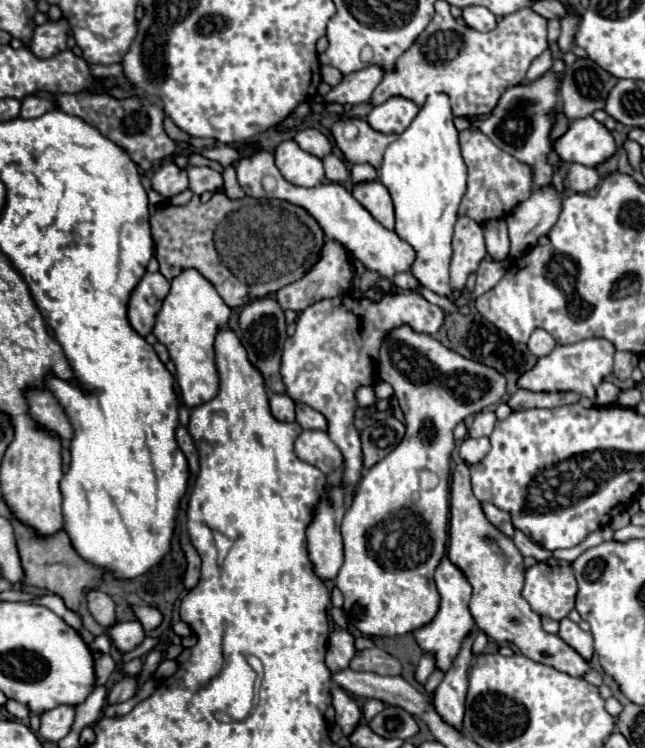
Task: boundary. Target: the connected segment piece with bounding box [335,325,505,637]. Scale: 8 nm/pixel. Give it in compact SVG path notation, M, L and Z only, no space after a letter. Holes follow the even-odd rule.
M403 325L393 329L381 347L379 375L391 383L399 407L405 415L405 437L401 443L377 465L373 465L361 479L355 491L353 503L341 523L345 563L341 565L335 585L343 593L343 611L347 623L359 629L367 637L395 637L415 631L437 615L439 593L433 581L433 573L445 557L448 542L449 497L451 477L451 453L455 449L453 429L465 417L495 405L505 395L505 377L493 367L469 361L451 349L445 349L439 341L425 333L413 333L411 327ZM421 473L429 473L437 483L421 483Z

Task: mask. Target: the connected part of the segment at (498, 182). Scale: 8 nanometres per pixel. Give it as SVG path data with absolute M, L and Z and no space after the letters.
M469 127L461 131L459 145L469 171L467 191L459 205L459 215L467 215L475 219L479 225L489 219L503 219L521 201L525 201L531 195L531 185L533 185L531 167L517 161L513 155L497 149L497 145L493 145L493 141L489 141L489 137L485 137L479 129Z

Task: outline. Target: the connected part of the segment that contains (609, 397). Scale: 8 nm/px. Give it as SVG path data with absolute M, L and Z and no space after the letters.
M603 381L603 383L599 385L599 389L597 389L595 403L597 403L597 405L613 405L613 403L617 401L619 393L621 393L621 389L619 389L617 385L613 385L613 383L609 383L609 381Z

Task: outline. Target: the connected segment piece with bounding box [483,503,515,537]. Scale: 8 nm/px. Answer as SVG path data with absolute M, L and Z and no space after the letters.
M483 503L483 511L485 511L487 519L489 519L489 521L491 521L491 523L493 523L497 529L501 529L505 535L513 537L515 527L513 527L513 523L511 523L509 513L505 513L505 511L497 509L493 503Z

